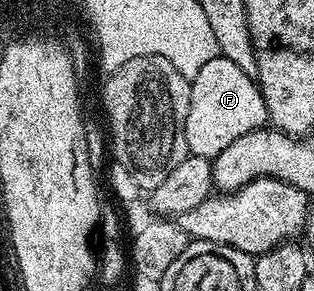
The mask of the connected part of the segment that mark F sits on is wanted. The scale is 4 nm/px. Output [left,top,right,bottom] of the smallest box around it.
[185,57,268,161]

